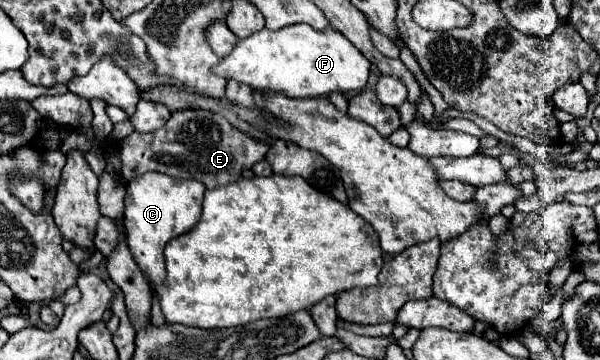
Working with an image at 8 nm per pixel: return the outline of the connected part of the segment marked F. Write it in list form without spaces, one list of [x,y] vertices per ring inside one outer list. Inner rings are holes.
[[[293,24],[279,30],[255,32],[253,36],[239,40],[229,56],[225,56],[217,68],[217,76],[237,80],[251,88],[285,92],[293,98],[327,96],[329,92],[353,92],[363,90],[369,78],[369,60],[335,28],[315,30],[309,24]]]

